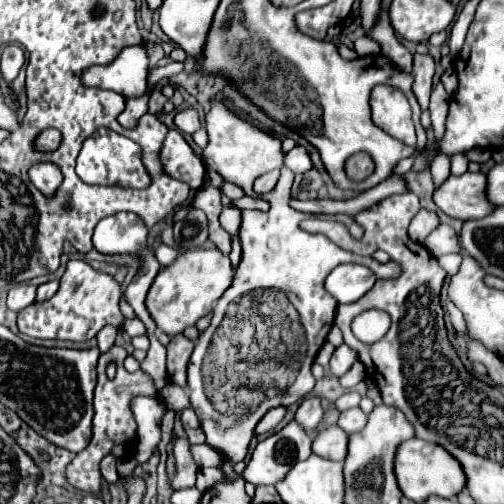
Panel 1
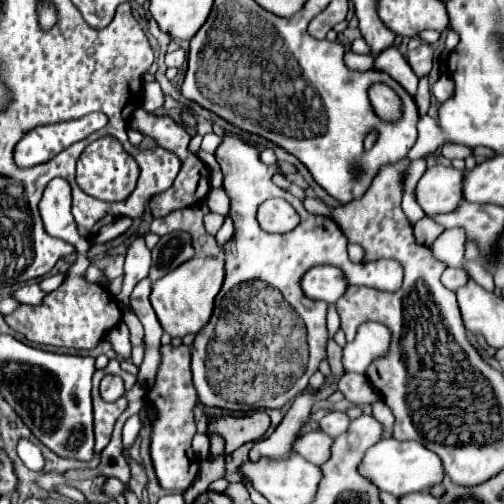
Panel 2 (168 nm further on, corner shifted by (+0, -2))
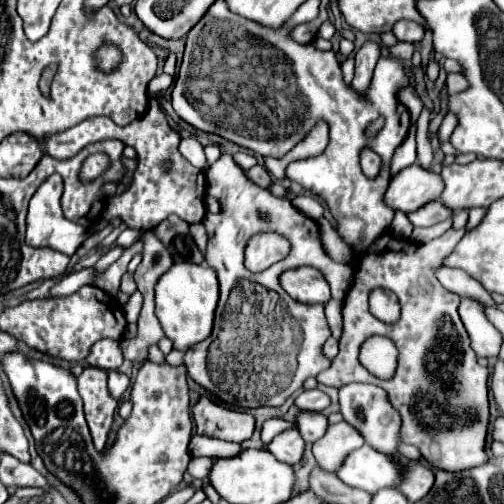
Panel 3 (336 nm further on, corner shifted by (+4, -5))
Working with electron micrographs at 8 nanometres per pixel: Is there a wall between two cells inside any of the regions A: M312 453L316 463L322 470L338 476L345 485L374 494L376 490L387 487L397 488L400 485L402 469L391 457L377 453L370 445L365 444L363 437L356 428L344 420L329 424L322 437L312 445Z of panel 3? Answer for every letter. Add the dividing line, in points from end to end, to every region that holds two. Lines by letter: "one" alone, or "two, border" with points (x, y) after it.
A: two, border (365, 444), (354, 449), (339, 464), (335, 470), (336, 473)

